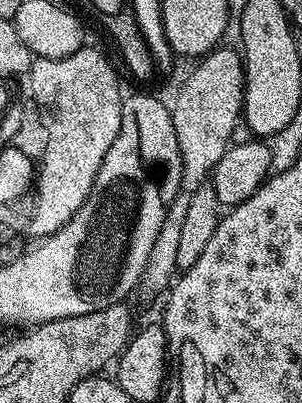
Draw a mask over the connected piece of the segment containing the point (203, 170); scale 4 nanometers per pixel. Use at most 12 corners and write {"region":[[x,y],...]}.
{"region":[[219,45],[172,102],[182,189],[166,208],[141,290],[175,282],[190,195],[232,146],[246,66]]}

